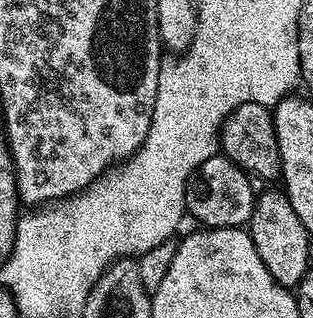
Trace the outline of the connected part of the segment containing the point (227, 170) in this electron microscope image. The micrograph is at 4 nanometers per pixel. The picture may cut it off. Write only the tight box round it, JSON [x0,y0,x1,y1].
[186,153,256,228]

